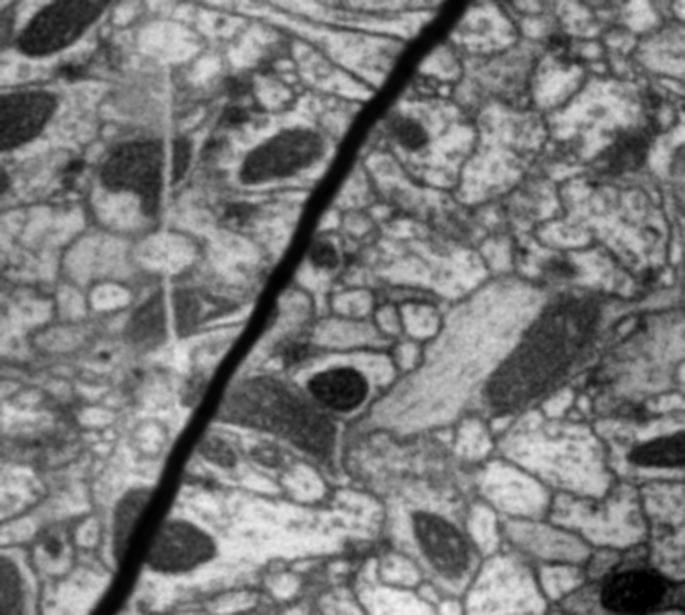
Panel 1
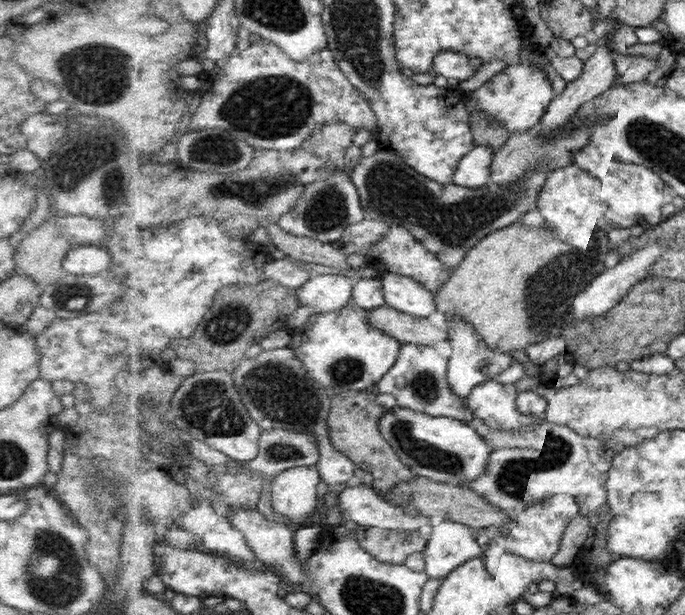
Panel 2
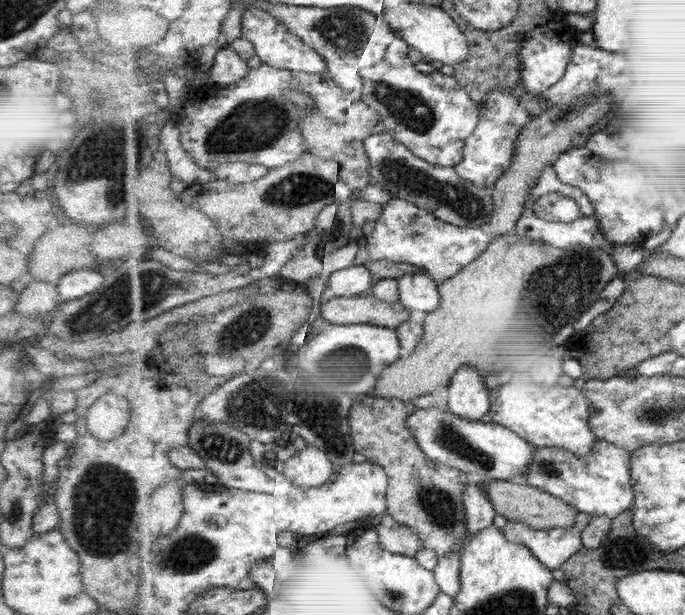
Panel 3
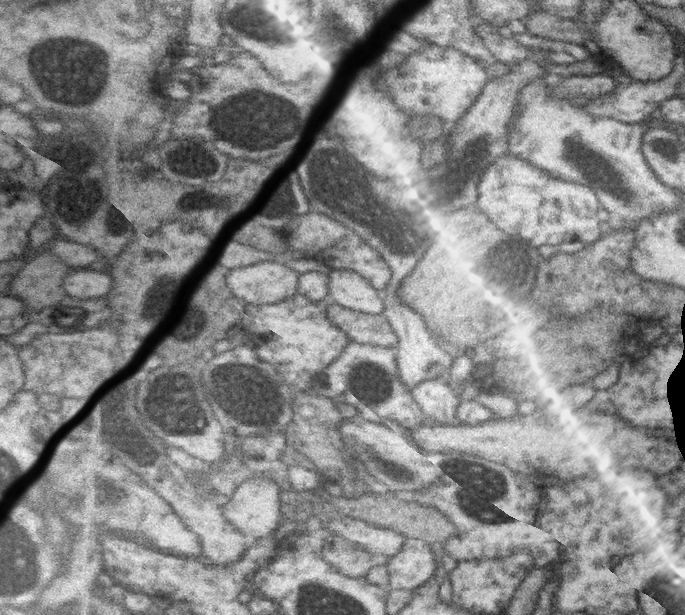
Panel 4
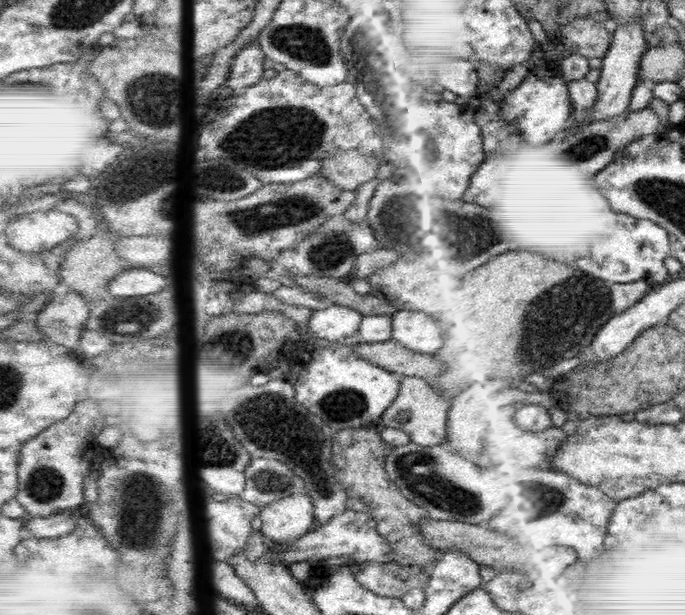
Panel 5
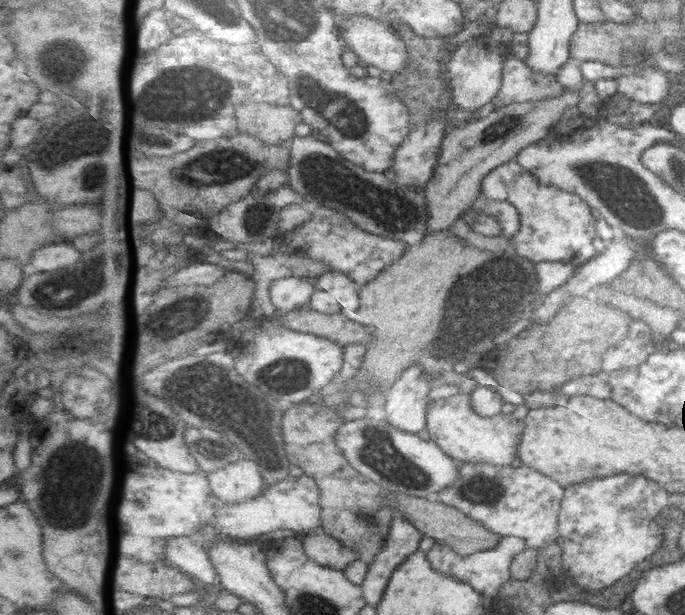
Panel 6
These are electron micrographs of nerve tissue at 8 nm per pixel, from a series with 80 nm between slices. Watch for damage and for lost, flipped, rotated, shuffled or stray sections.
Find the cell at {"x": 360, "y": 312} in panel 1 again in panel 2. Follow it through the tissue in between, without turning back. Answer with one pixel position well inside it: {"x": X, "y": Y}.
{"x": 324, "y": 293}

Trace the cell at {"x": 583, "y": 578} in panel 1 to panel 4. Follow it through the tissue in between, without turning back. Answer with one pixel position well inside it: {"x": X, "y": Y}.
{"x": 487, "y": 586}

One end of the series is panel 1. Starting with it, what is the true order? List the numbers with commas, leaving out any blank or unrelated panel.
1, 3, 6, 5, 2, 4

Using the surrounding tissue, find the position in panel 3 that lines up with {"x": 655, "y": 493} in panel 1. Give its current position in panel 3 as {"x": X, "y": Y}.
{"x": 647, "y": 454}

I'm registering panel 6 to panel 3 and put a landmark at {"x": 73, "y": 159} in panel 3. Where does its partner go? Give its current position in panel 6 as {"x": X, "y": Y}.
{"x": 55, "y": 133}

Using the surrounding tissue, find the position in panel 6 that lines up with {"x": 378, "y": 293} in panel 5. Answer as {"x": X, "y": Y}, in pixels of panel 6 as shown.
{"x": 300, "y": 251}

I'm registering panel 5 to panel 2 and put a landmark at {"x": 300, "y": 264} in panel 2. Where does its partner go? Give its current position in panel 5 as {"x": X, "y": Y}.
{"x": 299, "y": 296}

